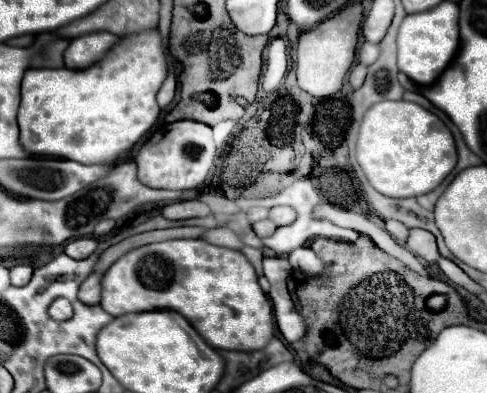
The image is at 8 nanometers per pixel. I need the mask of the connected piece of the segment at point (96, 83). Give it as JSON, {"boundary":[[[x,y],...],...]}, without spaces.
{"boundary":[[[159,30],[141,32],[141,36],[123,36],[121,44],[117,44],[117,48],[113,48],[99,66],[87,68],[85,72],[71,72],[69,68],[29,68],[21,84],[21,106],[17,114],[21,146],[33,156],[55,156],[75,160],[79,164],[113,164],[123,158],[155,124],[159,116],[155,94],[159,92],[165,76],[167,58],[161,48]]]}

